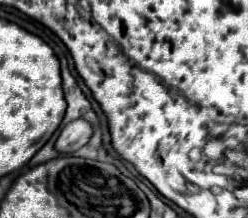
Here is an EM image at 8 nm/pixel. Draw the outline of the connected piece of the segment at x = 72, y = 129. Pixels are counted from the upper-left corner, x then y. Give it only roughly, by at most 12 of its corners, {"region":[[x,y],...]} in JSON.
{"region":[[75,120],[61,130],[55,150],[71,154],[89,142],[93,128]]}

